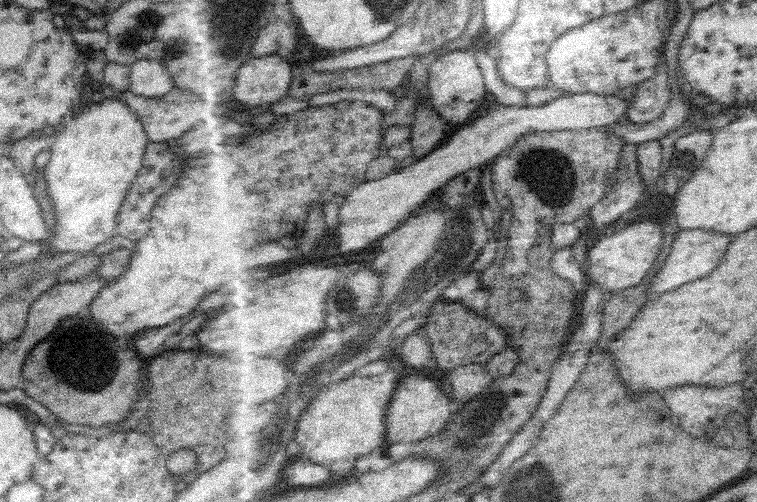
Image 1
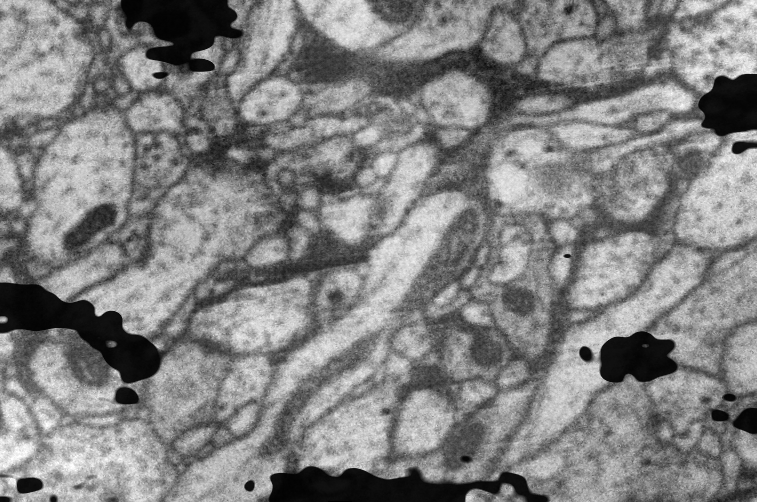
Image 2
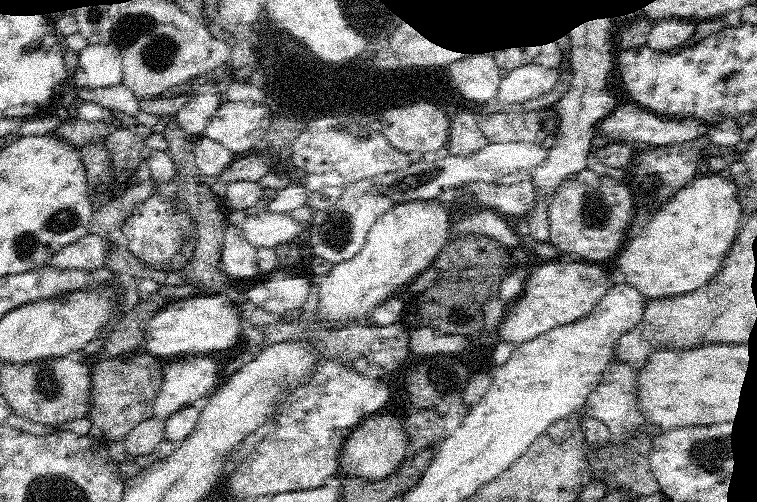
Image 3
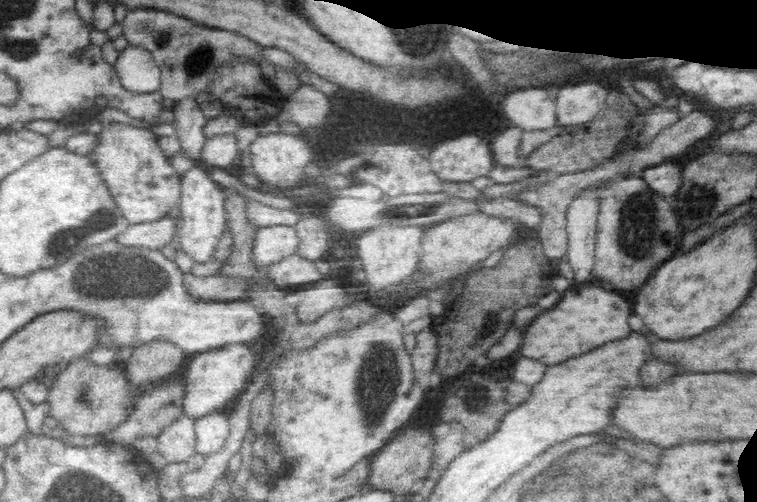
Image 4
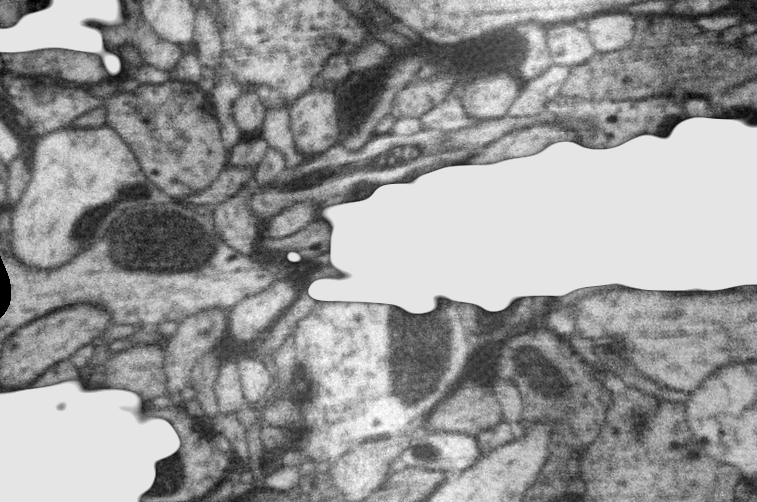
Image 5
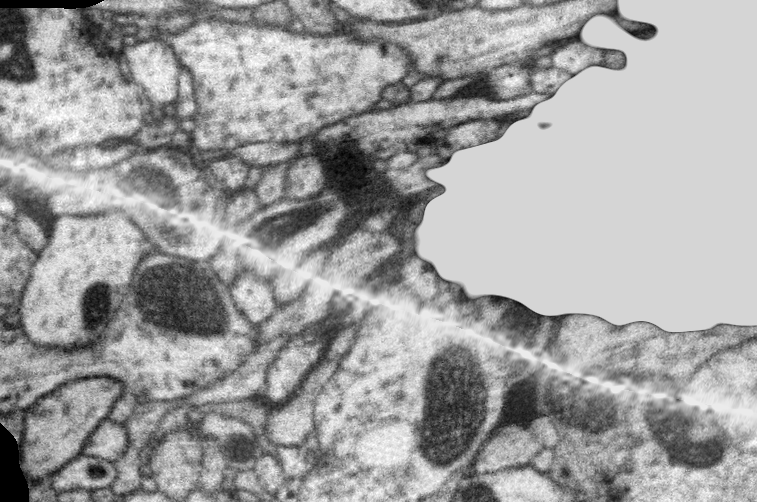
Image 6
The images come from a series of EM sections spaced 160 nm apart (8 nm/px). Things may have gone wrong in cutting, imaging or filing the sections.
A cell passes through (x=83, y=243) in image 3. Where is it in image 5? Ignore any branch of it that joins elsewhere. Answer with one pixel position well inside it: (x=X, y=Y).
(x=233, y=178)

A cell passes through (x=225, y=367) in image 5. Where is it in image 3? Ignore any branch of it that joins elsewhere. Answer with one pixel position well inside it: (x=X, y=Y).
(x=141, y=441)

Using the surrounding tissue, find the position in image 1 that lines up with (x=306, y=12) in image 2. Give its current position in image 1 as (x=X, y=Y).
(x=306, y=3)

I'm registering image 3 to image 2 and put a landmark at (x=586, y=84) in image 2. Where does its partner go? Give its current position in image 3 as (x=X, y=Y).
(x=549, y=114)

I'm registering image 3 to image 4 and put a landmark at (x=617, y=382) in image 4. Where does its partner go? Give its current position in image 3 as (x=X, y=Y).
(x=589, y=357)

